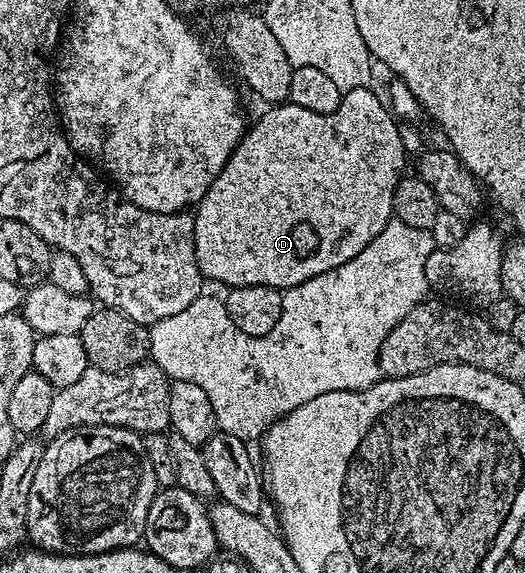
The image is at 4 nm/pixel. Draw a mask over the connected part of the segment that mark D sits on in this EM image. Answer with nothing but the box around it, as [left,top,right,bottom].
[193,87,408,290]

